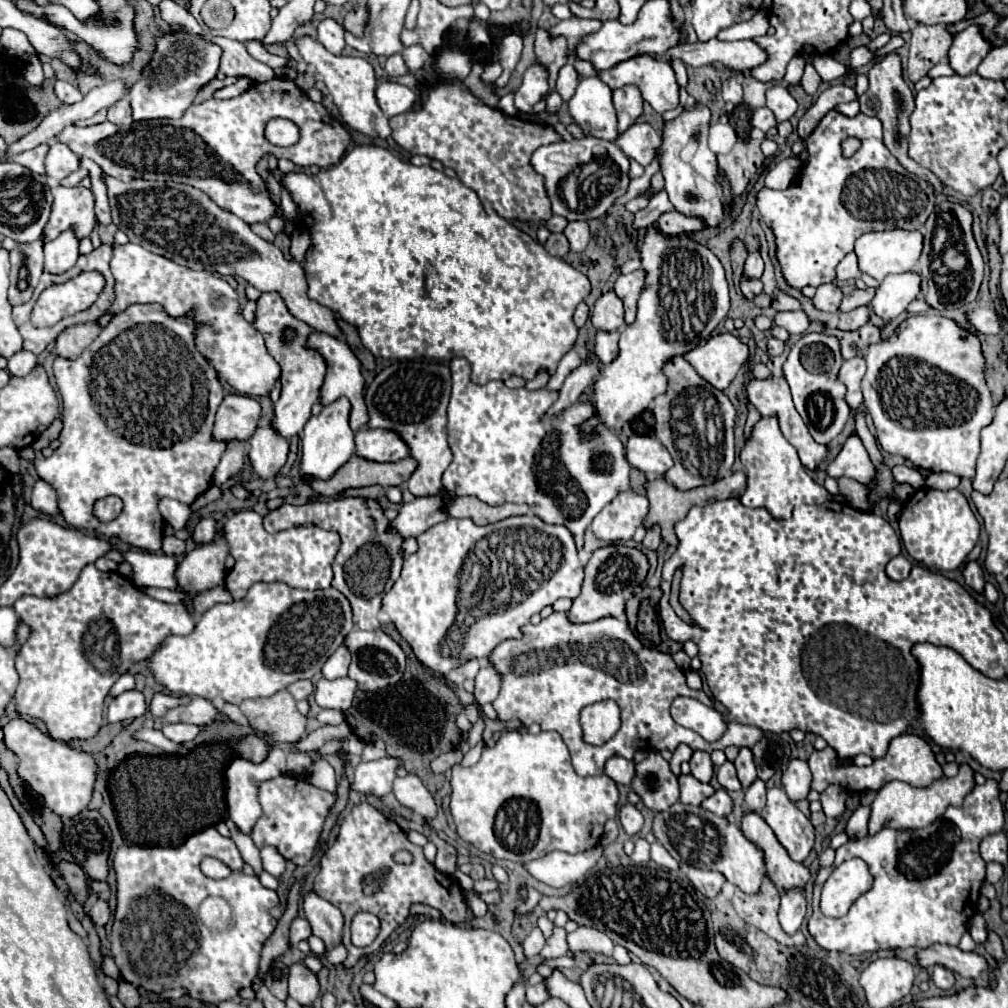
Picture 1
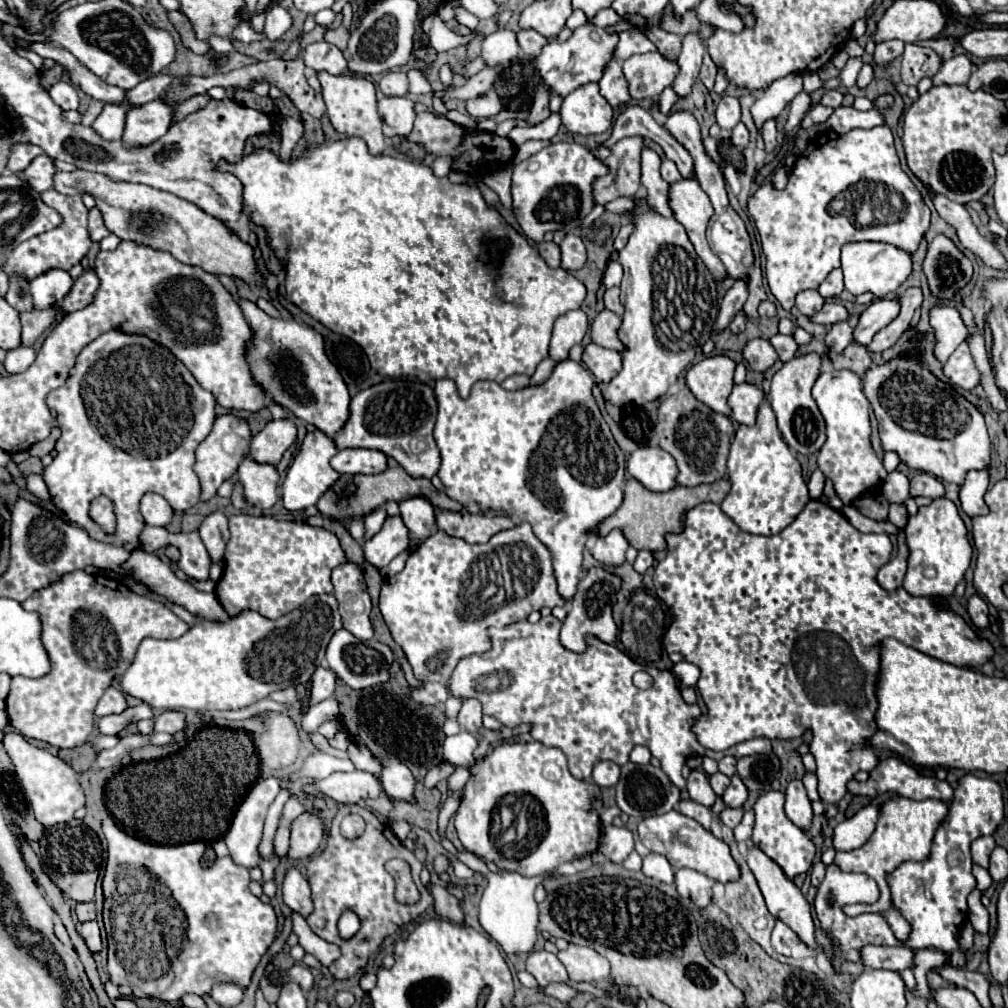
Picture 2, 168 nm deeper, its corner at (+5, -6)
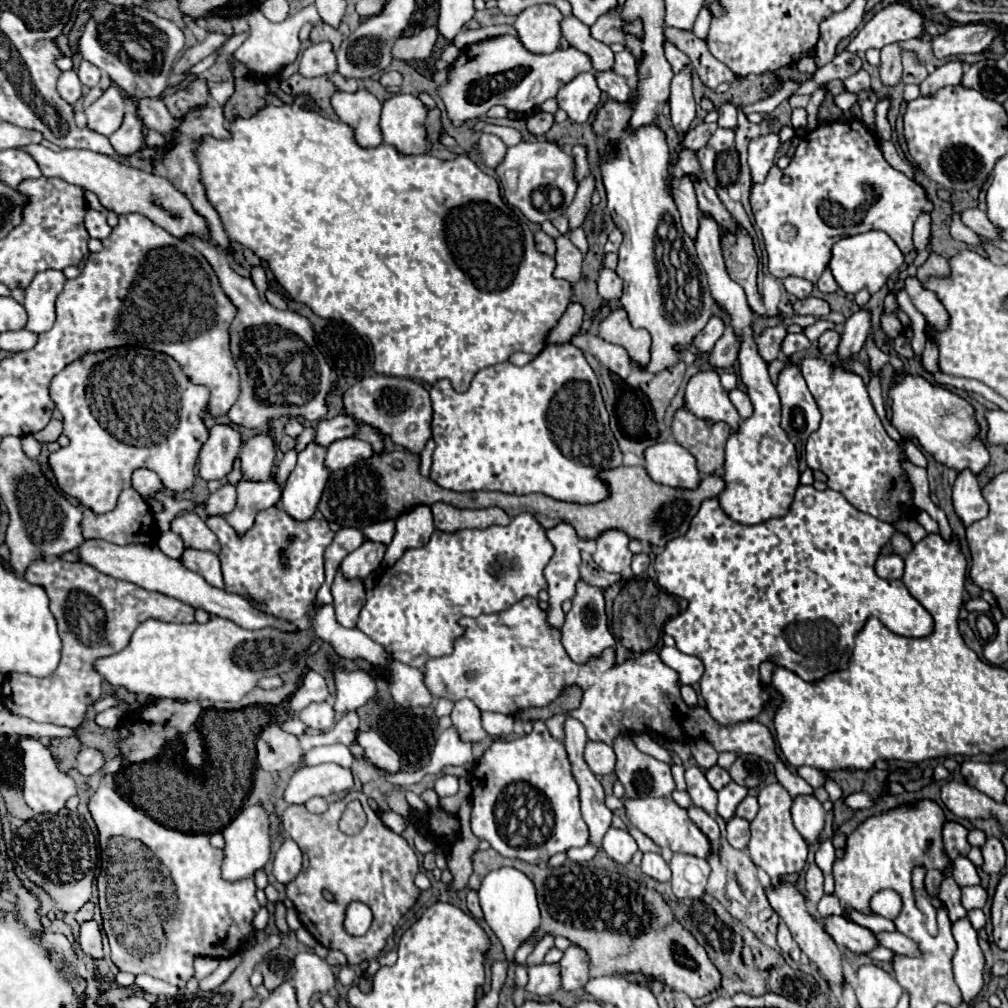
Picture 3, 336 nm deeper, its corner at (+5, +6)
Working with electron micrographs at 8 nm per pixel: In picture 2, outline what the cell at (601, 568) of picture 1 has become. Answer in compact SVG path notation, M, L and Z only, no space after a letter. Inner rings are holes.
M592 567L588 569L586 577L578 583L578 591L574 595L574 599L570 601L568 605L568 615L562 623L562 629L560 629L560 643L574 651L574 653L582 653L586 649L586 643L584 643L584 637L586 635L594 635L606 643L614 643L616 641L616 635L618 635L618 627L612 619L612 605L616 601L616 593L622 585L622 579L604 569L604 567Z

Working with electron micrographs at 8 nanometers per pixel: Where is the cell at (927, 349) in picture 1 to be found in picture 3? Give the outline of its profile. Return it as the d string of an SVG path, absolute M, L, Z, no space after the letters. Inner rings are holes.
M904 375L890 385L892 399L892 425L902 437L918 439L920 447L928 451L936 461L956 471L970 469L978 475L990 461L984 443L978 439L978 425L974 421L974 409L962 397L950 393L944 387L930 385L922 377Z

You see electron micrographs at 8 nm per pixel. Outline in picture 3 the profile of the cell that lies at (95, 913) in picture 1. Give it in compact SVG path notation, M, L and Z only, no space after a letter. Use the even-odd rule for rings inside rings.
M86 921L80 925L80 937L78 943L86 957L90 959L102 959L102 935L96 921Z

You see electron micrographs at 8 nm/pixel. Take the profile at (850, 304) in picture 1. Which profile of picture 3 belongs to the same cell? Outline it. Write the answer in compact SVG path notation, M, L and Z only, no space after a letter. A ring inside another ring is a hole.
M806 297L796 301L794 305L794 313L796 315L814 315L814 317L826 317L830 313L830 307L826 301L816 299L816 297Z

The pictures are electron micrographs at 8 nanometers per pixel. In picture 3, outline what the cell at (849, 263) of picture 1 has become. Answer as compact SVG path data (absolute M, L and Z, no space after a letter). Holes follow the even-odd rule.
M826 269L826 271L822 273L822 277L818 279L816 287L818 287L822 293L834 293L834 291L838 289L838 285L836 285L836 281L834 281L834 277L832 277L832 273L830 273L828 269Z

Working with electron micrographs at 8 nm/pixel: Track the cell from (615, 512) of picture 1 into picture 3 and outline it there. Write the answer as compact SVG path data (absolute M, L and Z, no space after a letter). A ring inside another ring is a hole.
M616 529L602 533L602 535L596 539L598 549L596 549L596 553L594 553L594 561L598 563L598 567L602 567L602 569L608 571L608 573L622 573L624 569L628 569L630 563L632 563L632 551L628 549L628 541L630 541L630 539L626 537L626 533L616 531Z

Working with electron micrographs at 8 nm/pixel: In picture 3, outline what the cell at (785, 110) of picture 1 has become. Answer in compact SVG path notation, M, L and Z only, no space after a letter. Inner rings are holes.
M768 133L764 137L750 141L748 165L750 165L752 183L764 183L770 167L774 165L774 155L778 147L780 147L780 139L776 133Z

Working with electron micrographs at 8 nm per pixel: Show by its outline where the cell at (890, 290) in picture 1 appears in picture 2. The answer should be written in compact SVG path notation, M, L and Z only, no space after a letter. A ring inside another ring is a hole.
M898 297L874 299L866 307L864 315L860 315L860 321L854 329L854 341L868 345L880 329L884 329L888 323L892 323L898 317L898 313L900 313L900 299Z

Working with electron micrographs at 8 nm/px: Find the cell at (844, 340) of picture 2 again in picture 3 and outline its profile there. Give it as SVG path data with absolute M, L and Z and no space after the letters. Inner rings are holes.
M824 331L818 339L818 349L822 355L832 355L840 343L840 333L838 331Z

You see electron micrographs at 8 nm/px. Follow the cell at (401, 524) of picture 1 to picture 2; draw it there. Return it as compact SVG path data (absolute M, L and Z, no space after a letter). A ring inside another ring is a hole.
M396 515L388 517L382 529L364 543L364 555L368 563L372 563L374 567L384 567L392 561L392 557L406 551L408 545L410 545L408 529L404 529L402 517Z

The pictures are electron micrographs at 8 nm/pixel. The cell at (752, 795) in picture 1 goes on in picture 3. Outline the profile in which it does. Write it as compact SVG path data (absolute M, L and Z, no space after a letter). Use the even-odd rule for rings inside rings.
M734 817L732 821L728 821L726 831L728 831L728 843L734 849L746 849L748 841L750 841L750 829L748 829L748 821L746 819Z

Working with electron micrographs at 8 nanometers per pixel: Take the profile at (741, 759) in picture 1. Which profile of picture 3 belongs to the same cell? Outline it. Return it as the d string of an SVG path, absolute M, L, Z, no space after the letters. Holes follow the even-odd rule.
M728 783L722 791L718 791L718 815L724 821L730 821L736 815L736 805L748 795L748 789L736 785L736 783Z

